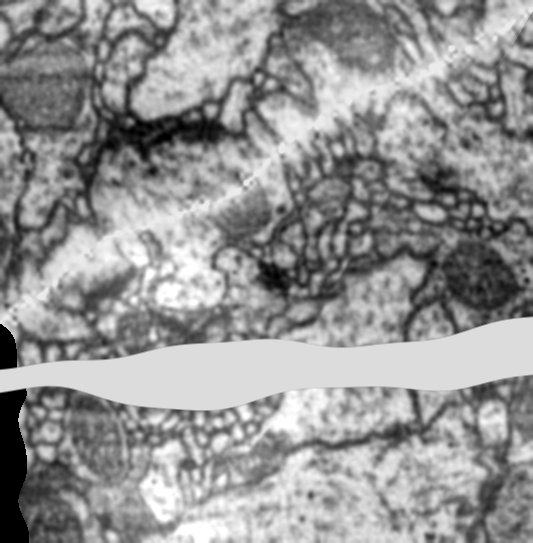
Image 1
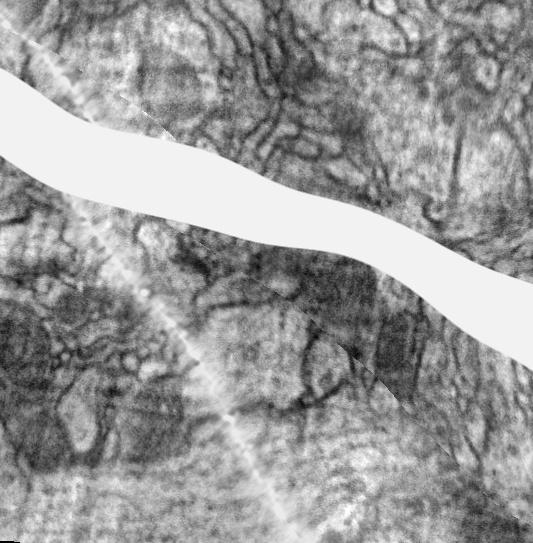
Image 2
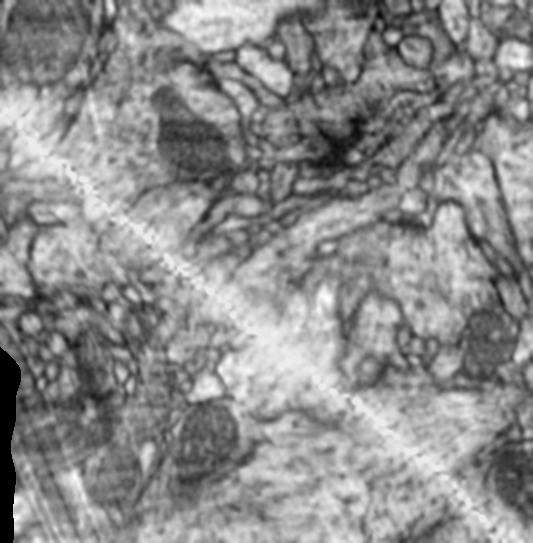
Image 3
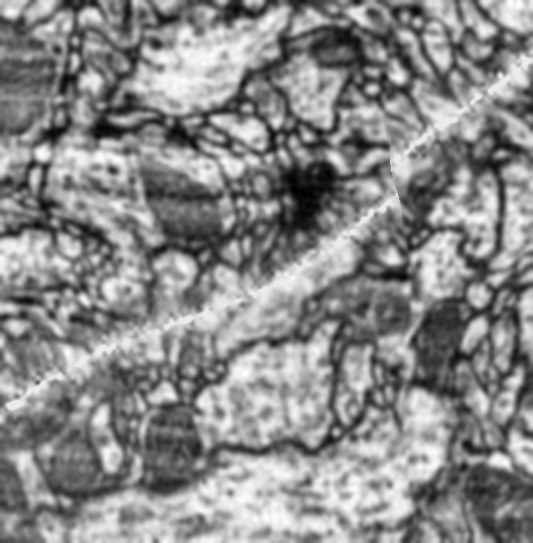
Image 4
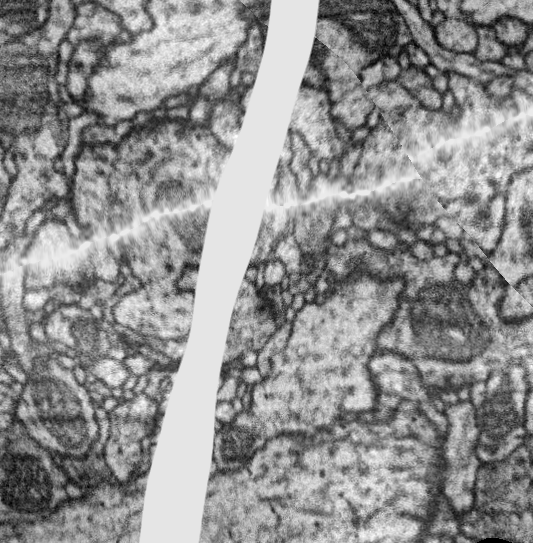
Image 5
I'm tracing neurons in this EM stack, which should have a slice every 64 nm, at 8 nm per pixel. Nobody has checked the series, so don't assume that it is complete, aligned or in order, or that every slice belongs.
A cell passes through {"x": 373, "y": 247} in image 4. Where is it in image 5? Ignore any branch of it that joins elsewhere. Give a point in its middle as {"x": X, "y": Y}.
{"x": 389, "y": 242}

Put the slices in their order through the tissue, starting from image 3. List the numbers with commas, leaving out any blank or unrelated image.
3, 4, 2, 1, 5

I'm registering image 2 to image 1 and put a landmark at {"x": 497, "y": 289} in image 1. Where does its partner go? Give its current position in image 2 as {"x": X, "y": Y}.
{"x": 368, "y": 314}

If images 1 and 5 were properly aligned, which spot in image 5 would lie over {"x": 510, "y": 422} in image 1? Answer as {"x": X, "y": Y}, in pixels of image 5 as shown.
{"x": 482, "y": 417}

